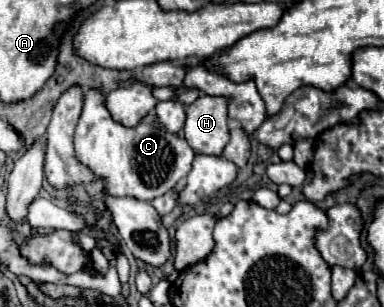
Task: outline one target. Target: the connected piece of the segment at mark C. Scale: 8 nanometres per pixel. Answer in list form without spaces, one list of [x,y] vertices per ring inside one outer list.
[[[102,87],[86,89],[84,109],[76,125],[74,149],[78,159],[90,167],[102,181],[108,185],[108,193],[118,197],[136,197],[142,201],[152,201],[158,195],[164,195],[182,181],[196,157],[194,149],[178,133],[170,133],[160,125],[156,113],[144,115],[136,127],[126,127],[120,121],[114,121],[106,109],[106,99]]]

